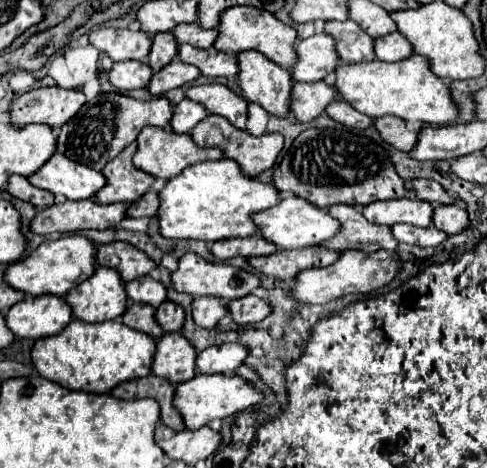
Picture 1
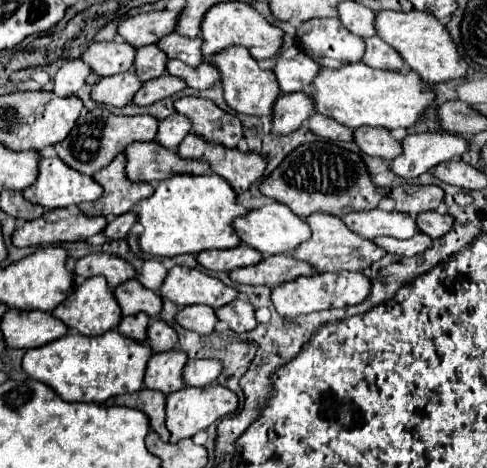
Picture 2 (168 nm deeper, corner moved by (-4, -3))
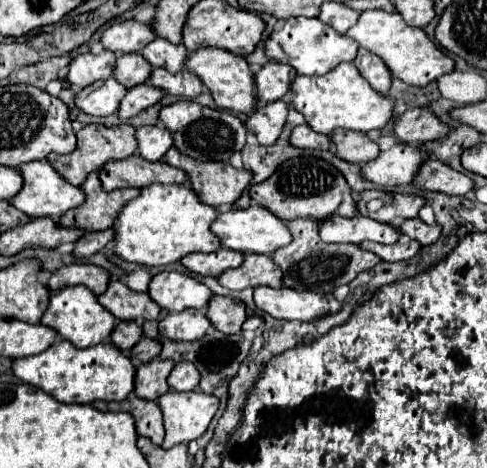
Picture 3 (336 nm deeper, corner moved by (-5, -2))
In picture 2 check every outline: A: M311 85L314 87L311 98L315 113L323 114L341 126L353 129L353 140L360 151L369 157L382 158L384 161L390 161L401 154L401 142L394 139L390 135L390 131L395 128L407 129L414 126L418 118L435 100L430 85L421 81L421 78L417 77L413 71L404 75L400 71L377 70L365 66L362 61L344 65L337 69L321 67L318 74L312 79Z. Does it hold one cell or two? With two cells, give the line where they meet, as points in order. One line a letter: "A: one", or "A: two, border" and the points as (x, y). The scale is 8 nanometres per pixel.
A: two, border (353, 129), (370, 125), (373, 128), (384, 128), (389, 131)

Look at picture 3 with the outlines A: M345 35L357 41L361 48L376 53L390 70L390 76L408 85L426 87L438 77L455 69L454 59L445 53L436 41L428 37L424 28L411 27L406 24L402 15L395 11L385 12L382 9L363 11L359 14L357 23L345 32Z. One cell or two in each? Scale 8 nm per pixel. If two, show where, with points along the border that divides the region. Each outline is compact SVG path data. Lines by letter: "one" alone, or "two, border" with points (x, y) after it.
A: one

